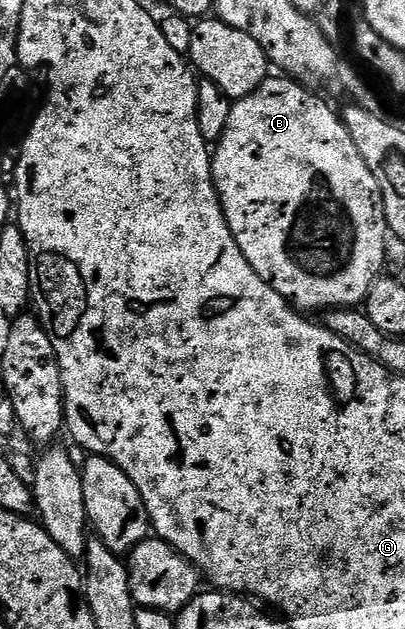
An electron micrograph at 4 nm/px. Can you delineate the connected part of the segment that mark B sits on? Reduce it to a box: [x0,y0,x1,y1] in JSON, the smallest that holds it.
[211,77,389,313]

